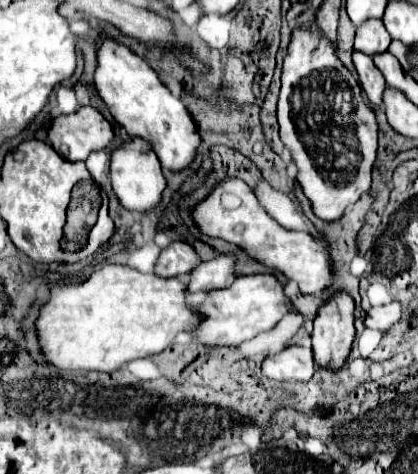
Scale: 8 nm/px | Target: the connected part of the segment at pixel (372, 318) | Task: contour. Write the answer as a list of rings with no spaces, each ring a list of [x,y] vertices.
[[[391,301],[383,307],[373,307],[367,311],[367,317],[365,317],[365,327],[371,327],[371,329],[379,329],[379,331],[387,331],[391,329],[397,321],[401,319],[401,303],[399,301]]]

